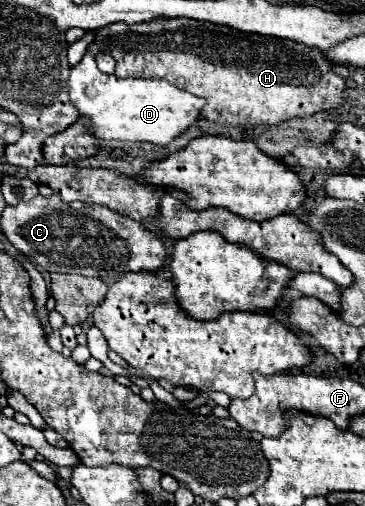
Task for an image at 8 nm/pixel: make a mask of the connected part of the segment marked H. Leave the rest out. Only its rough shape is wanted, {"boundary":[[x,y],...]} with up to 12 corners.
{"boundary":[[189,18],[97,30],[227,126],[343,104],[319,50]]}

